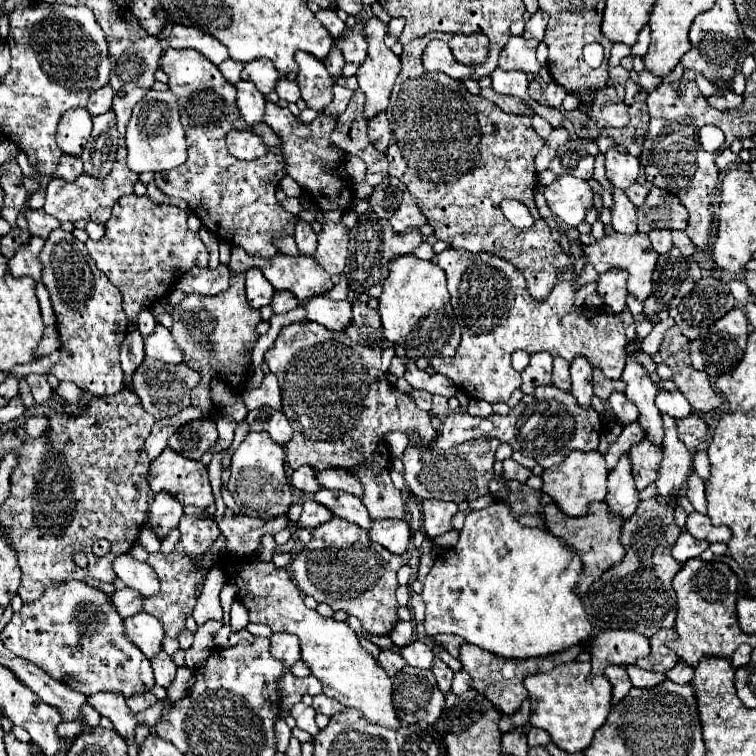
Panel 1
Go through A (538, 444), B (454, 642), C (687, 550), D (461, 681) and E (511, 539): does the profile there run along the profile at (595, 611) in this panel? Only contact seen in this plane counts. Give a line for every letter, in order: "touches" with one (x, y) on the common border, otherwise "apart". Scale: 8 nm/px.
A: apart
B: apart
C: touches (671, 550)
D: apart
E: touches (586, 614)

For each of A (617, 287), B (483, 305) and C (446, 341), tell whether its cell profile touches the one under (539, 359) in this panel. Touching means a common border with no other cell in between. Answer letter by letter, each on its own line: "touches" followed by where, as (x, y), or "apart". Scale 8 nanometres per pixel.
A: apart
B: touches (543, 351)
C: apart

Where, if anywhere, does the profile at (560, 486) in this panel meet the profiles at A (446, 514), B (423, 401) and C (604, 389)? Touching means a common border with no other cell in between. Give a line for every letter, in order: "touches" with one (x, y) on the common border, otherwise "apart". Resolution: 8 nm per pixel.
A: apart
B: apart
C: apart

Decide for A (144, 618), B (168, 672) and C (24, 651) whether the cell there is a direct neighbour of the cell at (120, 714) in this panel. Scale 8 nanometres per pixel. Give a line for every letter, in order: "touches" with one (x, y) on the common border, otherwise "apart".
A: apart
B: apart
C: touches (108, 690)

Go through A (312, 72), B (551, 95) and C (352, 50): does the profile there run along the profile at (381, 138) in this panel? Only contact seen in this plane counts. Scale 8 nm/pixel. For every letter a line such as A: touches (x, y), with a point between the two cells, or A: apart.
A: apart
B: apart
C: apart

